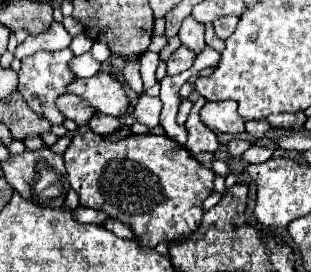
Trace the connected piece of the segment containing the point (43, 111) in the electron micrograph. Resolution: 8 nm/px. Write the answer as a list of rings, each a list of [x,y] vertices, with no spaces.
[[[69,48],[59,50],[59,52],[37,52],[29,58],[23,60],[19,74],[19,92],[21,96],[25,96],[25,102],[29,104],[29,108],[33,108],[33,112],[37,112],[39,116],[45,116],[45,120],[49,120],[53,126],[63,124],[63,114],[57,110],[55,106],[55,98],[65,94],[65,86],[69,84],[69,80],[75,80],[75,74],[69,70],[69,60],[73,58],[73,52]]]

